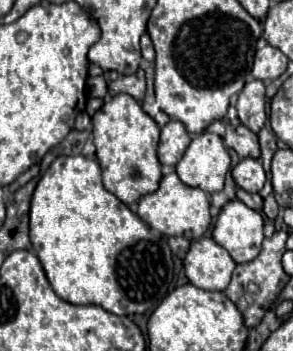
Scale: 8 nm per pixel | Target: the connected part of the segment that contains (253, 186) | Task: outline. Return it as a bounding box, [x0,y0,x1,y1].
[232,158,266,192]

